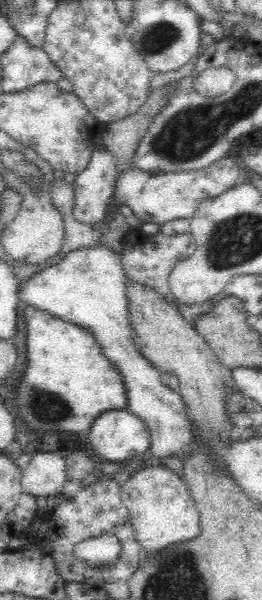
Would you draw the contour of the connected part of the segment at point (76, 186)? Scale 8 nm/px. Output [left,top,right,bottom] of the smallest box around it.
[72,146,116,223]

